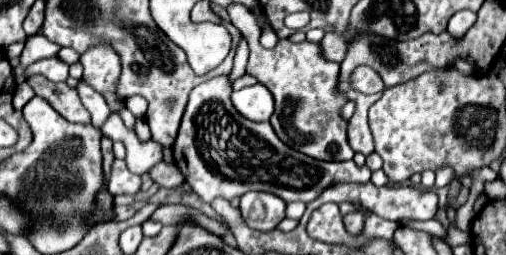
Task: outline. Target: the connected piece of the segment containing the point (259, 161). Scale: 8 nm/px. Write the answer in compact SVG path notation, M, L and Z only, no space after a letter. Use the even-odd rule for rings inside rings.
M213 77L201 85L197 85L187 103L187 111L183 115L183 123L177 135L177 141L173 145L173 157L181 171L185 173L185 181L191 185L191 189L205 201L211 203L217 197L223 197L227 201L245 195L247 191L267 191L283 201L313 201L323 189L327 189L333 183L367 183L371 179L371 171L367 165L359 167L355 161L319 161L311 159L309 155L303 155L291 147L287 147L271 129L271 123L253 123L245 117L241 117L235 107L229 101L231 85L227 77Z

